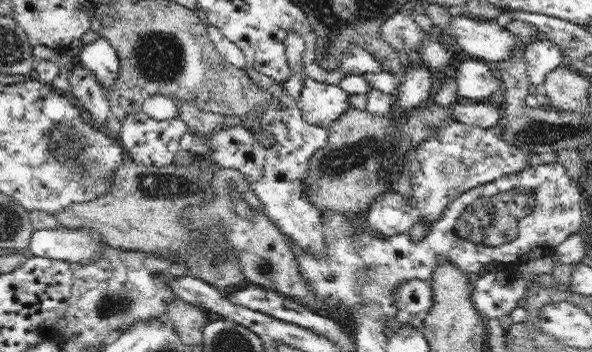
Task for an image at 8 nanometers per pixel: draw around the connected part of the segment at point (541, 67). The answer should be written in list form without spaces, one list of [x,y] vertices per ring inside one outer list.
[[[541,33],[535,41],[525,45],[523,56],[526,59],[529,82],[540,91],[547,75],[556,67],[564,65],[563,59],[565,59],[560,47]]]

